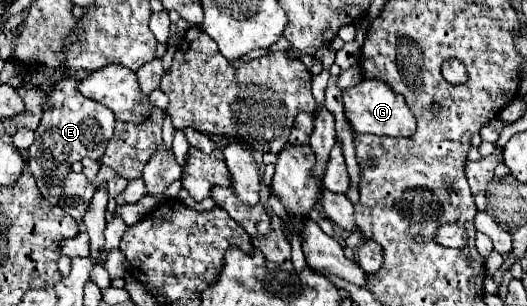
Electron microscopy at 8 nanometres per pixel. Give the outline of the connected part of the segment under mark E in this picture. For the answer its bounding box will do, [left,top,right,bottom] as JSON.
[28,79,114,205]

